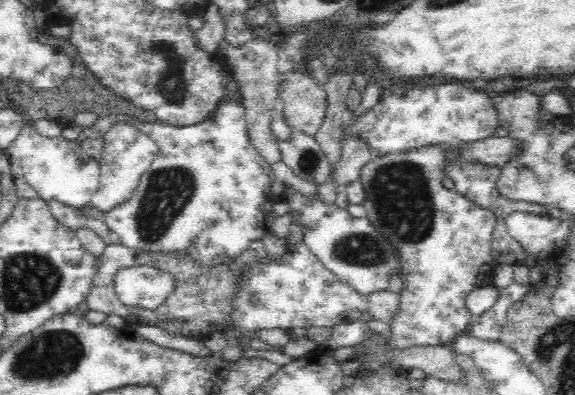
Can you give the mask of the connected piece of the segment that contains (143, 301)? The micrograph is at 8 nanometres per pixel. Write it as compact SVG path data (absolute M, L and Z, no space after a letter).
M138 265L117 270L113 283L114 295L123 307L154 310L167 299L174 278L163 270Z

